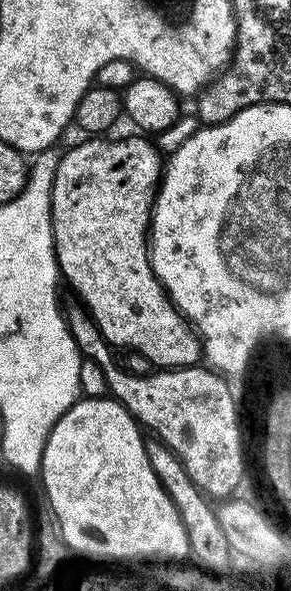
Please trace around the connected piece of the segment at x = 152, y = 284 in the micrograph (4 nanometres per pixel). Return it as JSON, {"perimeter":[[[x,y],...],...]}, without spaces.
{"perimeter":[[[86,140],[83,144],[78,144],[75,148],[66,148],[62,154],[62,161],[58,163],[58,169],[54,175],[54,185],[50,195],[50,217],[52,218],[52,230],[54,231],[54,257],[58,259],[58,270],[63,281],[66,280],[74,287],[74,292],[79,296],[86,312],[94,320],[95,326],[99,328],[104,340],[115,349],[131,348],[134,352],[139,352],[146,360],[154,363],[153,367],[158,370],[169,370],[171,368],[189,368],[199,363],[203,355],[199,337],[192,331],[188,323],[170,297],[166,295],[165,288],[156,278],[150,266],[148,233],[150,230],[151,212],[154,208],[154,198],[158,191],[160,177],[163,173],[164,160],[159,149],[153,143],[151,145],[146,140]]]}

